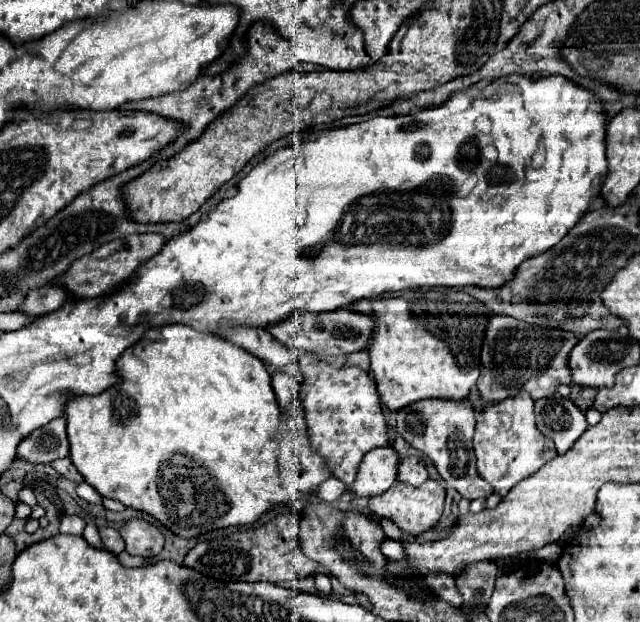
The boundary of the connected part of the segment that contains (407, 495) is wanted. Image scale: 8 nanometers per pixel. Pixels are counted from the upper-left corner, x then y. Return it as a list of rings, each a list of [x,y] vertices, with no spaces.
[[[426,480],[422,486],[414,488],[414,486],[408,486],[404,482],[396,482],[396,486],[392,486],[390,490],[386,490],[384,494],[378,494],[378,496],[372,496],[370,498],[370,512],[378,518],[390,518],[392,522],[396,522],[400,526],[400,530],[408,532],[408,534],[422,534],[430,528],[436,526],[436,522],[440,520],[442,516],[442,508],[444,508],[444,488],[436,482],[436,480]]]

